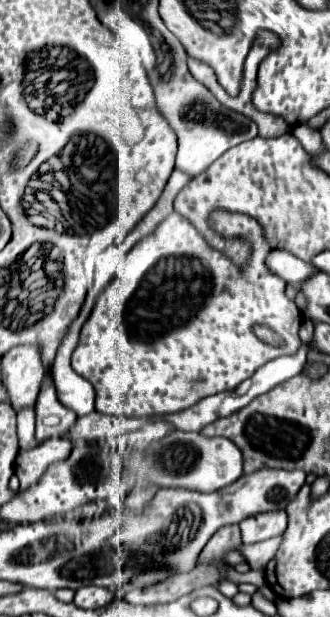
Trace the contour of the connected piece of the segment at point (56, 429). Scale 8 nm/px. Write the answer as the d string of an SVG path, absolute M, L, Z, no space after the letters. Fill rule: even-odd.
M50 376L44 378L42 392L36 400L35 437L42 443L49 438L64 436L76 424L76 412L60 404Z

